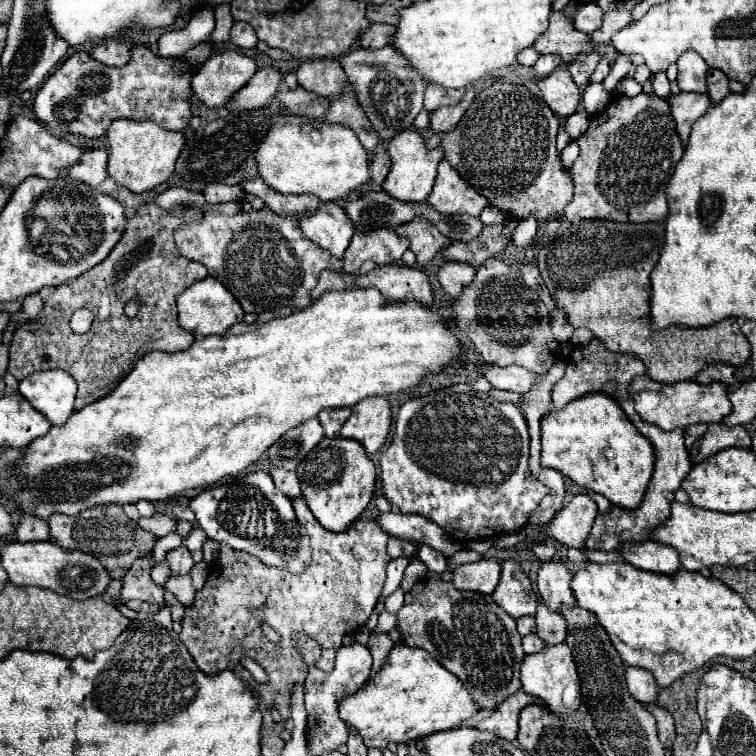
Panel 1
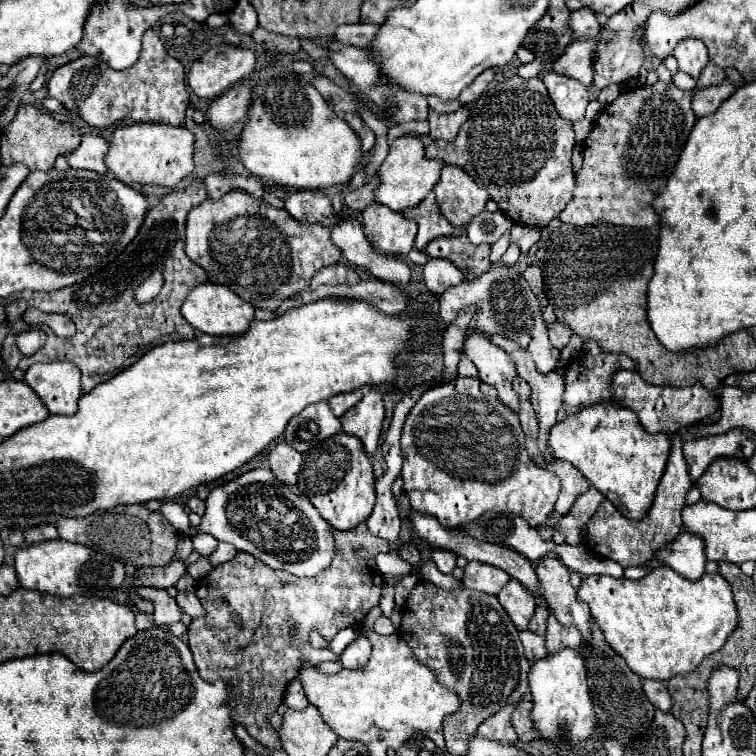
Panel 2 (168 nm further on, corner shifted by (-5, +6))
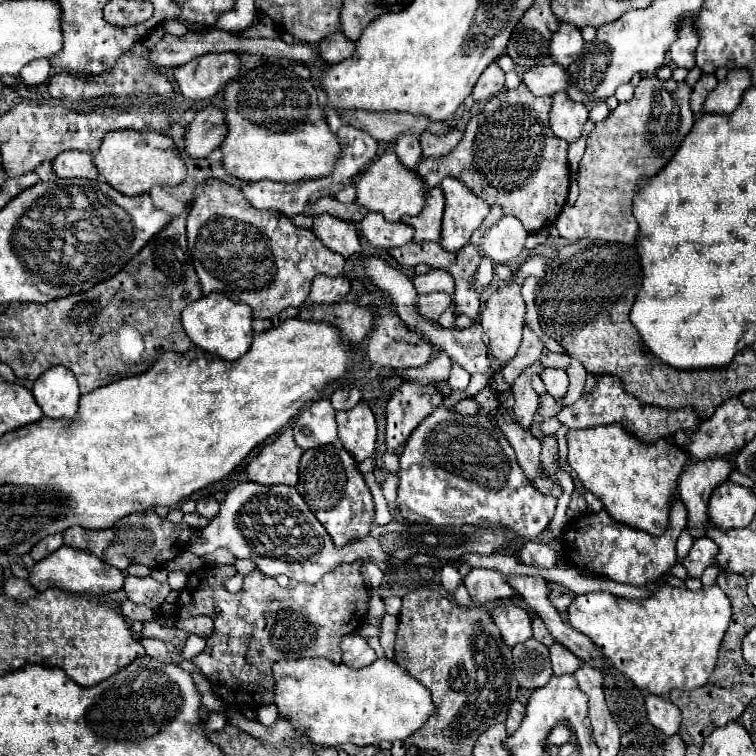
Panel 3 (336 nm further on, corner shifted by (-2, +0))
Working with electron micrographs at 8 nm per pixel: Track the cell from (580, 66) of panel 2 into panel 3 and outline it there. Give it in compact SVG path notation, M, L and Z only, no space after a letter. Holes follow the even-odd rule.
M549 64L549 66L535 66L527 72L523 72L523 82L529 86L533 94L551 96L555 92L567 90L567 70L561 64Z

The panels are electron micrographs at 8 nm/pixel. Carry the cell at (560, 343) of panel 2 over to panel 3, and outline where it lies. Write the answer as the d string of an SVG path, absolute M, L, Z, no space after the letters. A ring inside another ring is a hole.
M543 350L543 354L541 354L541 358L539 358L541 362L543 362L543 366L545 368L567 368L569 366L569 362L571 362L571 358L567 356L567 354L553 354L553 352L549 352L549 350Z

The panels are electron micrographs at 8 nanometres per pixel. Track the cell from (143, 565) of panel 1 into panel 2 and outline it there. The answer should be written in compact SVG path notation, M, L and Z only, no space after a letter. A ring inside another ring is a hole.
M136 588L136 594L140 594L146 600L154 602L154 622L156 626L170 626L174 622L180 622L180 608L176 600L166 590L154 590L154 588Z

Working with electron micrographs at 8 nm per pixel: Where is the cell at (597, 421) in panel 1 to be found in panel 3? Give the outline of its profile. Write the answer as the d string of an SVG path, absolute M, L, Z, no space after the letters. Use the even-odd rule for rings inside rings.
M615 424L569 430L567 446L567 464L575 470L583 486L603 502L613 520L653 536L665 532L671 496L675 494L677 478L687 464L687 454L679 446L669 440L645 444L637 436L633 438L633 434L627 434L623 426Z

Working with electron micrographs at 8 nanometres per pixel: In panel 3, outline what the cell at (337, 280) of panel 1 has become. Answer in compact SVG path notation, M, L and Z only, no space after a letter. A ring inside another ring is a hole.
M315 276L311 284L311 294L309 300L315 304L321 302L343 302L351 290L351 282L345 276Z

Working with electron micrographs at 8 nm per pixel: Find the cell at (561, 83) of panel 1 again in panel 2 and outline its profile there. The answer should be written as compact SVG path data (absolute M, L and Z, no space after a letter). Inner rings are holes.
M548 72L544 76L544 84L550 92L556 112L564 120L578 122L584 118L584 110L588 106L588 90L584 84L562 74L554 74L554 72Z

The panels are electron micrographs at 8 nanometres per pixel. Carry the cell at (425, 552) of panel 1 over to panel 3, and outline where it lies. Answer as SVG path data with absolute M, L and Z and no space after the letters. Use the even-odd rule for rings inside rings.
M451 564L443 566L441 572L439 572L439 576L441 576L441 584L443 584L443 588L445 588L447 592L453 592L453 590L461 584L461 574L459 574L457 568L451 566Z

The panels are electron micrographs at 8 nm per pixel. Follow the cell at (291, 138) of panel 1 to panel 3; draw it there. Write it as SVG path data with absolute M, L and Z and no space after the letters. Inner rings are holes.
M243 54L241 72L225 88L229 134L221 144L225 170L245 182L319 180L333 172L341 146L323 118L317 92L309 80L293 72L291 60L271 60Z

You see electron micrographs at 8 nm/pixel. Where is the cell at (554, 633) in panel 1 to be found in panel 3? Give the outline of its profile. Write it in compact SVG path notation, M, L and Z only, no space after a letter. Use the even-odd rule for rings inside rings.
M555 642L551 648L551 664L553 664L553 672L559 676L559 674L573 674L577 668L579 668L579 658L567 650L565 646L561 646L559 642Z

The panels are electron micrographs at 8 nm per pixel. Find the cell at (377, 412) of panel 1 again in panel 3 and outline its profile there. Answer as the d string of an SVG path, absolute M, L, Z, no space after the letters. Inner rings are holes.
M361 400L355 408L347 412L337 412L337 426L339 426L339 440L343 448L363 462L373 456L377 428L375 416L365 400Z

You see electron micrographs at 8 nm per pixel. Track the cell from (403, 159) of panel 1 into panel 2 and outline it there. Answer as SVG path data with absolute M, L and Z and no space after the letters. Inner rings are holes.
M400 136L400 138L396 138L390 144L390 152L388 152L386 160L382 162L382 166L378 170L380 186L378 186L376 194L374 194L376 202L392 208L394 212L402 212L406 208L414 208L434 188L434 184L440 178L442 166L444 164L440 160L428 160L424 156L424 144L420 142L418 136Z

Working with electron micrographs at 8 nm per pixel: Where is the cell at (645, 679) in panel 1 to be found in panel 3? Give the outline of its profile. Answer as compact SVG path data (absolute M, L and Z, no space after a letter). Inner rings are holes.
M649 694L645 698L645 706L647 706L647 718L655 728L659 728L669 736L677 734L681 722L681 710L671 700Z

